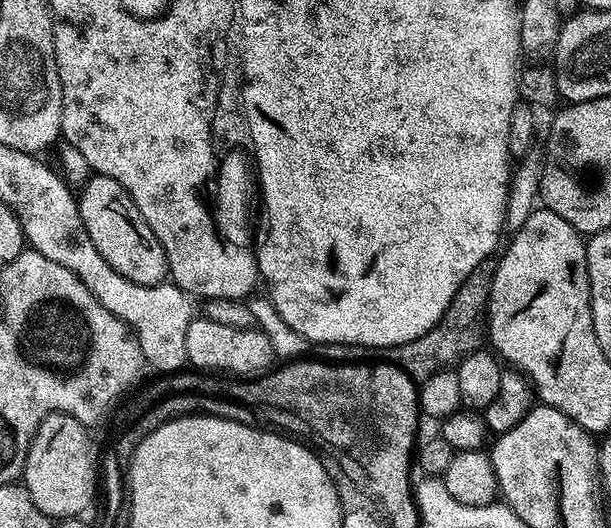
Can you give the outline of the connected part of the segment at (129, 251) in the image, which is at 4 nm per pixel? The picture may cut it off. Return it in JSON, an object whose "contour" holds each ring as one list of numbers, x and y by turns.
{"contour":[[94,174,89,182,80,188,79,206,87,237,91,237,91,245,99,249,99,257,103,257,103,261,107,261,107,265,111,265,115,273,139,285,166,282,169,266,163,245,159,245,159,237,155,237,151,225,143,221,139,205,131,201,127,189,123,189,119,181]]}

